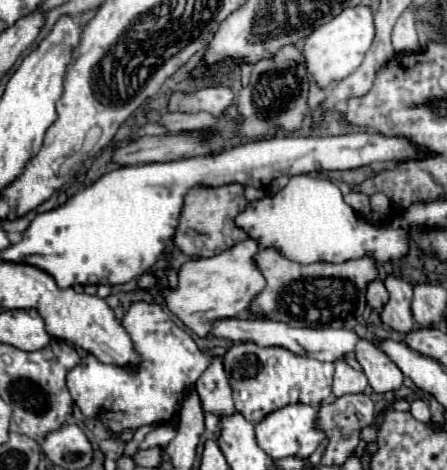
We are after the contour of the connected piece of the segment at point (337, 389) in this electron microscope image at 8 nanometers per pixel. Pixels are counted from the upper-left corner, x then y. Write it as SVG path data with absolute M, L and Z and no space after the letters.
M343 359L335 363L335 379L333 379L333 395L349 395L349 393L363 393L367 387L367 377L353 369Z

